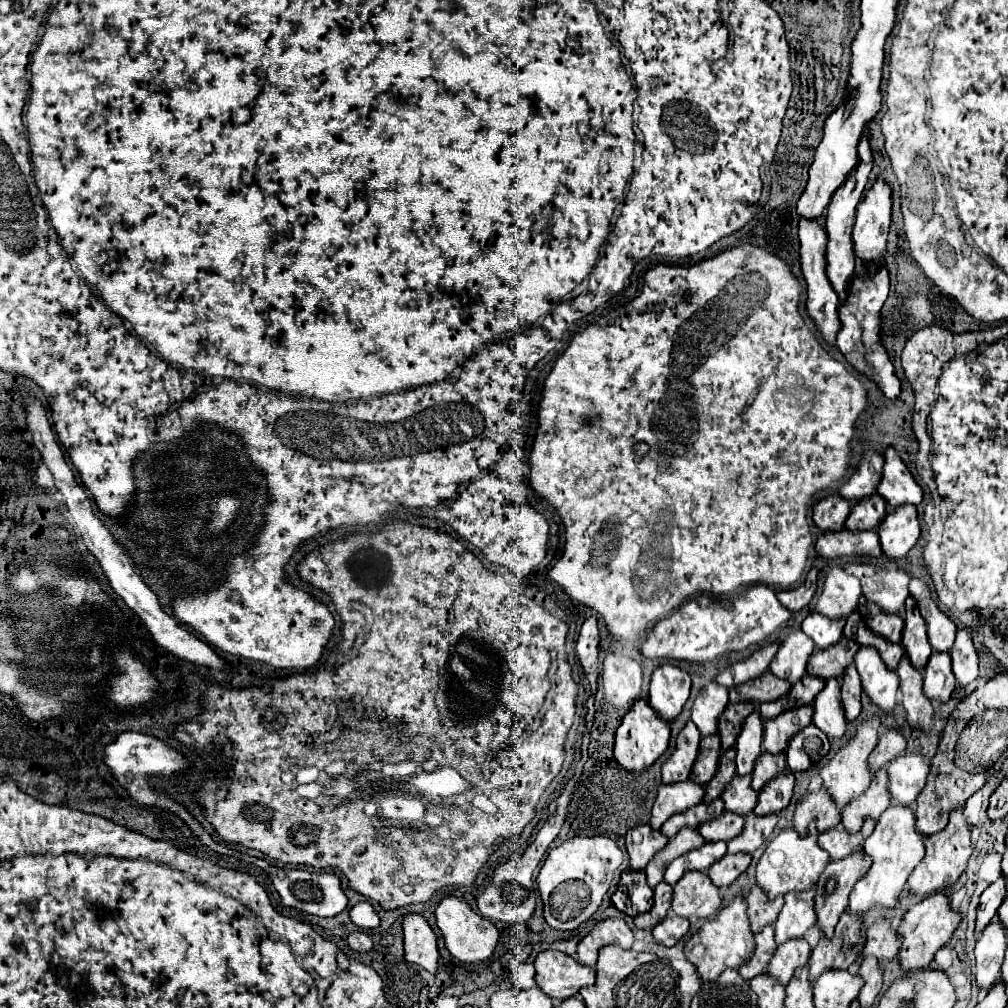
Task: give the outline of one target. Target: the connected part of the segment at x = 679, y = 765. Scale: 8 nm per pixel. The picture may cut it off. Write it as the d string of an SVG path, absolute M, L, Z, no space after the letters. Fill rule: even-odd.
M688 721L678 735L674 753L662 765L662 783L686 781L696 761L698 747L700 747L700 731L692 721Z

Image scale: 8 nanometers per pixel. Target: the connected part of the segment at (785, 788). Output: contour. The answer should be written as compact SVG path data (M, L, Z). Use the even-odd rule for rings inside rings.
M792 771L780 773L780 777L776 777L764 789L760 789L758 805L754 807L754 813L760 817L768 813L778 813L790 803L792 789L794 789L794 773Z

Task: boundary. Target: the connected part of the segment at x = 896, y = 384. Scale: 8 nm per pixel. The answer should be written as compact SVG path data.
M878 269L870 275L858 275L850 283L848 299L844 305L840 305L840 321L842 321L842 331L838 333L838 349L846 357L846 361L860 371L864 377L872 379L882 395L890 401L898 399L900 395L900 379L894 373L894 365L888 359L886 347L880 339L880 309L888 297L888 271Z

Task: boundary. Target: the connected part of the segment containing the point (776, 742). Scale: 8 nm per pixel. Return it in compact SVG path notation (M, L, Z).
M802 705L784 711L772 719L764 719L764 741L762 747L768 753L780 753L786 749L792 735L812 723L812 705Z

